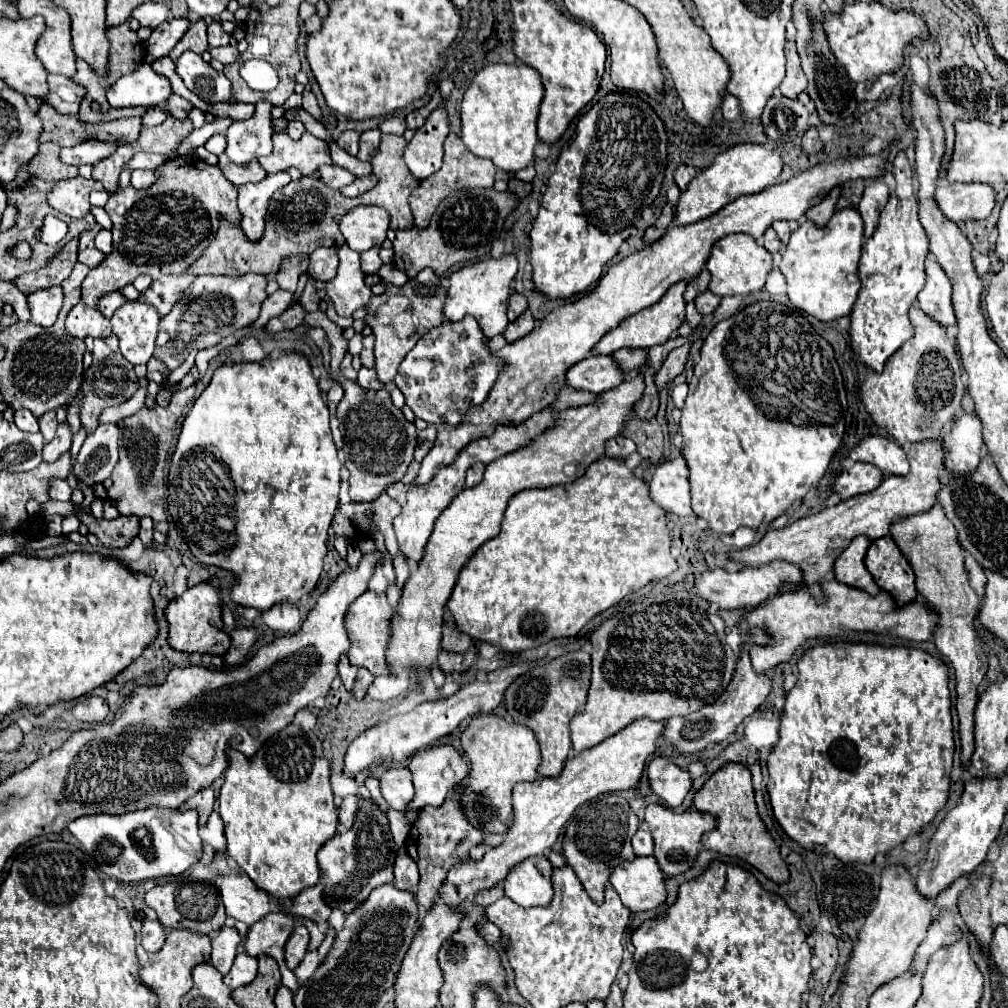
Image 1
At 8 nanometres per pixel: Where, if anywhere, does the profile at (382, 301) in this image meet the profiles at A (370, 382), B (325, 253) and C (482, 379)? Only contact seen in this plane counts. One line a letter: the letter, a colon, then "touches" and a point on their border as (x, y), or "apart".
A: touches (377, 379)
B: apart
C: touches (412, 348)

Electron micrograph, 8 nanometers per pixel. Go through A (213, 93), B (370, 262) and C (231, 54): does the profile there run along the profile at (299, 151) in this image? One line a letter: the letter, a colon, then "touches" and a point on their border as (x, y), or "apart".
A: apart
B: apart
C: apart

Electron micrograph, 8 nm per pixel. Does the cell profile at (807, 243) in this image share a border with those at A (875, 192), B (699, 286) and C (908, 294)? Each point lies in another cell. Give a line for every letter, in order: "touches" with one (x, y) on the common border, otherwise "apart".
A: touches (863, 223)
B: apart
C: touches (858, 277)

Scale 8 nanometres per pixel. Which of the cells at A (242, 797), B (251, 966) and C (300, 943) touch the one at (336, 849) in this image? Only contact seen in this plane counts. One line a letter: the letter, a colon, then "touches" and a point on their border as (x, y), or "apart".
A: touches (317, 853)
B: apart
C: apart

